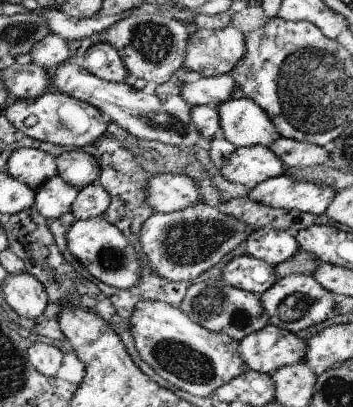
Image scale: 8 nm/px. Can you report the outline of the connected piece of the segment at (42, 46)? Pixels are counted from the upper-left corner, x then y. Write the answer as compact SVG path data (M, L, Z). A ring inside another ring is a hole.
M48 33L43 39L40 39L40 42L30 49L29 54L32 63L45 70L52 70L64 61L72 60L68 42L54 33Z

